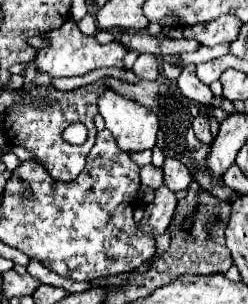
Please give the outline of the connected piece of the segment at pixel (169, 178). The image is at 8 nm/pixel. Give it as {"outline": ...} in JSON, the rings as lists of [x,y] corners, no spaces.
{"outline":[[[166,158],[162,170],[164,170],[164,184],[166,184],[172,192],[184,190],[184,188],[188,188],[188,184],[192,182],[192,176],[190,176],[188,168],[186,168],[184,164],[180,164],[180,160]]]}

